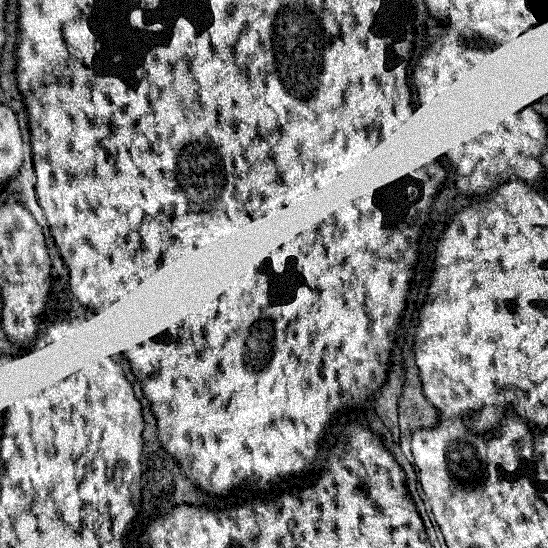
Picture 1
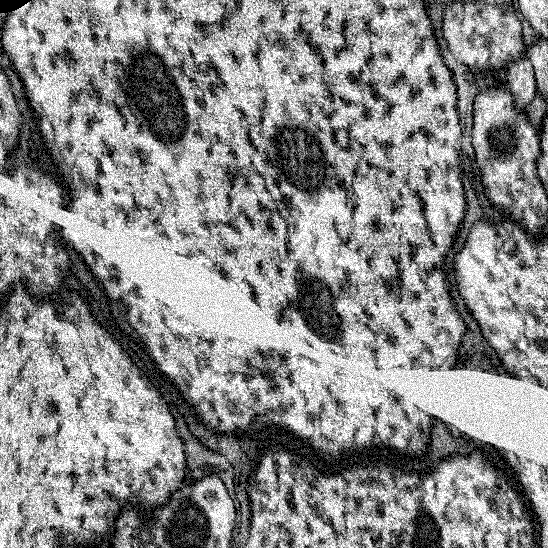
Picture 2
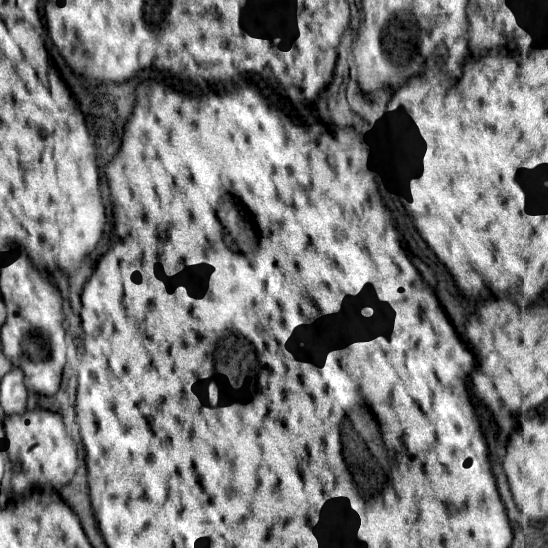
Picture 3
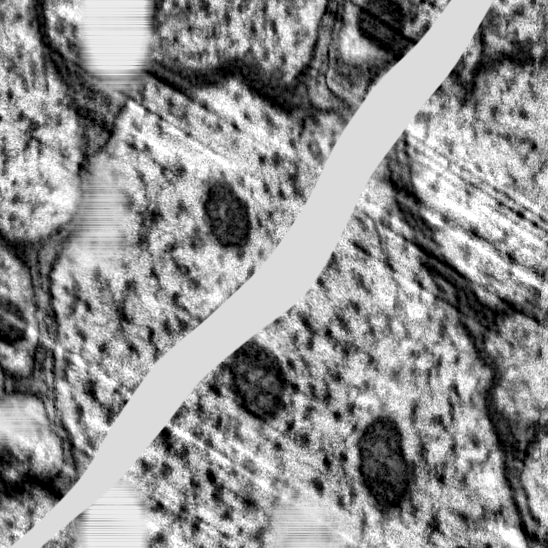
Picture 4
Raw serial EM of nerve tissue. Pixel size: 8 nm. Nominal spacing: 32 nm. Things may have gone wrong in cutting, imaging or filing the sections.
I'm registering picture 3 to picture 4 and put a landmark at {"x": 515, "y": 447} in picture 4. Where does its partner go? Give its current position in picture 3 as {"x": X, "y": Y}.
{"x": 498, "y": 434}

